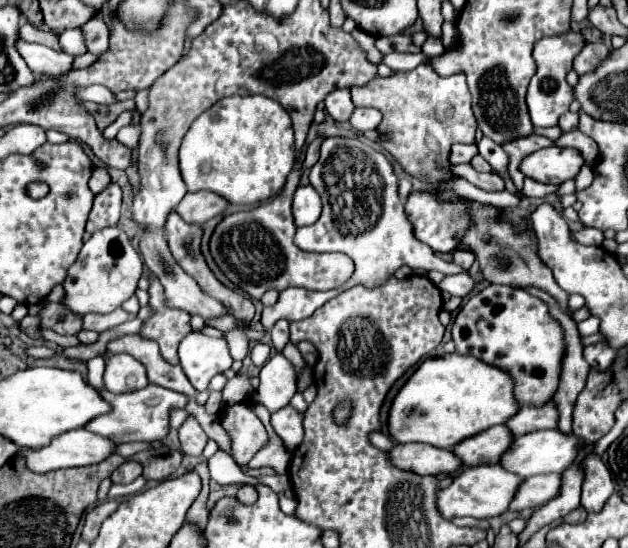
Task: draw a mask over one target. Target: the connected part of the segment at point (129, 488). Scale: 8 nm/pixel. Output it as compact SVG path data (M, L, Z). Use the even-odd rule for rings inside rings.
M144 476L136 478L130 484L112 484L110 490L108 490L108 500L120 500L120 498L126 498L130 494L136 494L136 492L140 492L144 488L144 484L146 484Z

